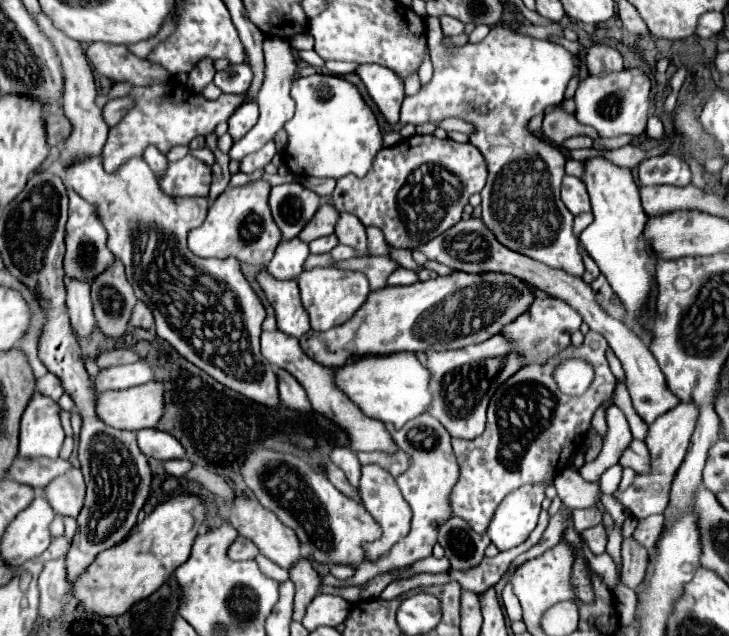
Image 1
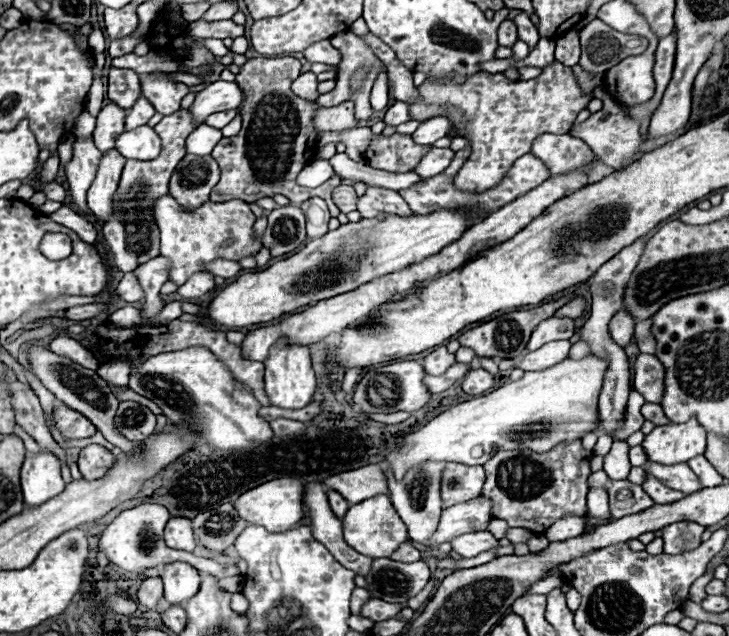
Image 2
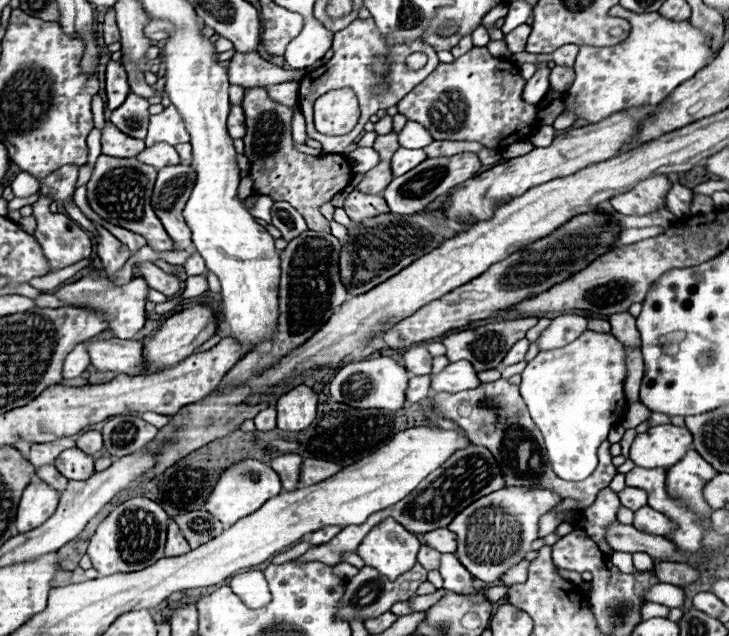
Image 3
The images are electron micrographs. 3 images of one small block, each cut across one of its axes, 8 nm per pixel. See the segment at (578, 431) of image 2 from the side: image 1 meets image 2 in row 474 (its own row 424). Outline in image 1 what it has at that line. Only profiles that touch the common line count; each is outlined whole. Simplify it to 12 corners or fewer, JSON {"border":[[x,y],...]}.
{"border":[[414,352],[336,366],[334,384],[368,416],[402,428],[426,412]]}

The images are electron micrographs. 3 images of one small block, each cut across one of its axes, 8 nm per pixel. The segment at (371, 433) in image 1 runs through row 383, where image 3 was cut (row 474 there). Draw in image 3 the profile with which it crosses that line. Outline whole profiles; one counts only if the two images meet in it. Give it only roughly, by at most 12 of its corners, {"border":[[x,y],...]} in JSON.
{"border":[[306,458],[300,468],[302,486],[318,484],[342,468],[326,460]]}

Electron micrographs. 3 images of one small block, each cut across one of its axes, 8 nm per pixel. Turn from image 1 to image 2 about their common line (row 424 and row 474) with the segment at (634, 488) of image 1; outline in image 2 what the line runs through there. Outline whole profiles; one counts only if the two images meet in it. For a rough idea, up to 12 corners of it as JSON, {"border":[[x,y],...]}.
{"border":[[688,464],[642,466],[664,486],[692,494],[700,490]]}

